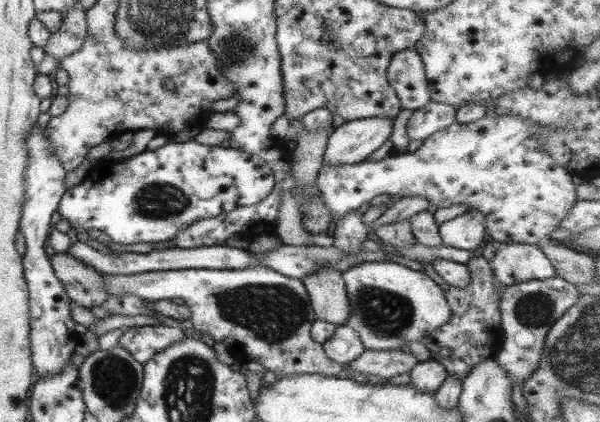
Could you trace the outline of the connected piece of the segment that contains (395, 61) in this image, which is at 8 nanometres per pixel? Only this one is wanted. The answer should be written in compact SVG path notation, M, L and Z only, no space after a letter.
M414 49L394 53L389 60L386 76L401 109L420 110L430 101L423 62Z

